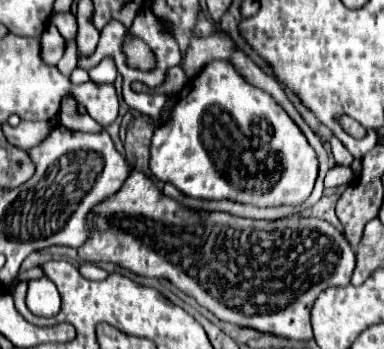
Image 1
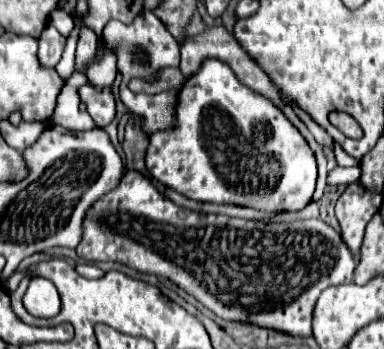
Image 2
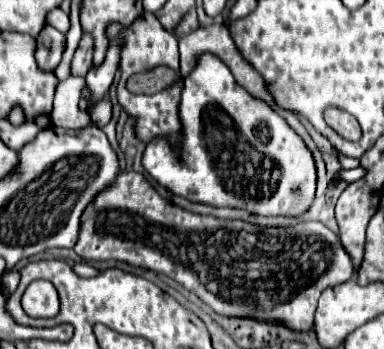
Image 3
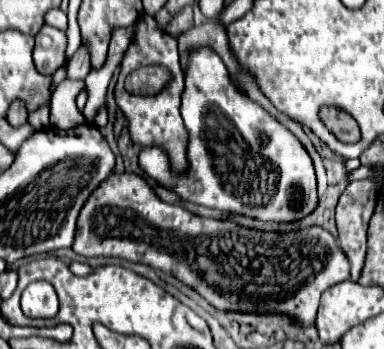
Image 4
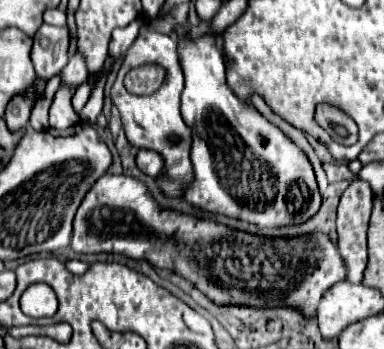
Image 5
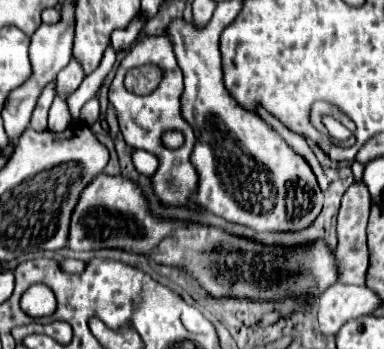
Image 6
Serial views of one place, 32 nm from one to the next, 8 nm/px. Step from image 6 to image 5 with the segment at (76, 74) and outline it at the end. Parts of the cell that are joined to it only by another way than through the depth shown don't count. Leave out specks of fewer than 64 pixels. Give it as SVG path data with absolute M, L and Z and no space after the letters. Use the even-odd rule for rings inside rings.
M74 54L70 56L70 62L66 64L66 68L62 70L62 82L66 84L82 84L86 78L90 76L86 64L84 64L84 56L80 54Z

